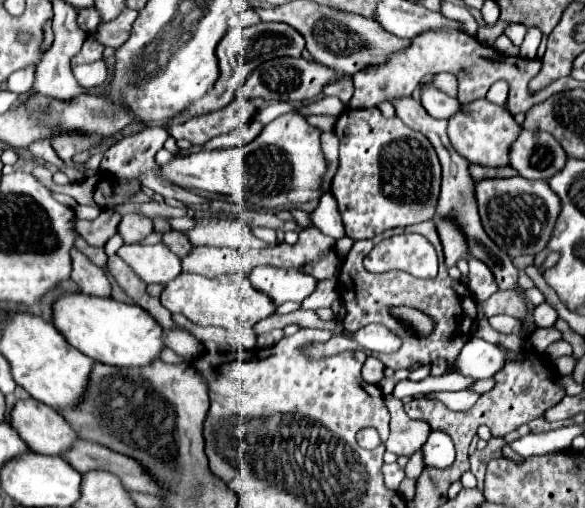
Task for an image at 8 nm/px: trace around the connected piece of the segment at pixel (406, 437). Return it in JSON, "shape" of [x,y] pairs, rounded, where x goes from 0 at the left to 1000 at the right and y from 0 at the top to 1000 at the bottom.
{"shape":[[[658,780],[658,795],[668,811],[668,858],[658,878],[679,898],[703,898],[730,866],[730,854],[737,854],[737,839],[730,839],[730,831],[703,827],[689,807],[689,791],[672,780]]]}

